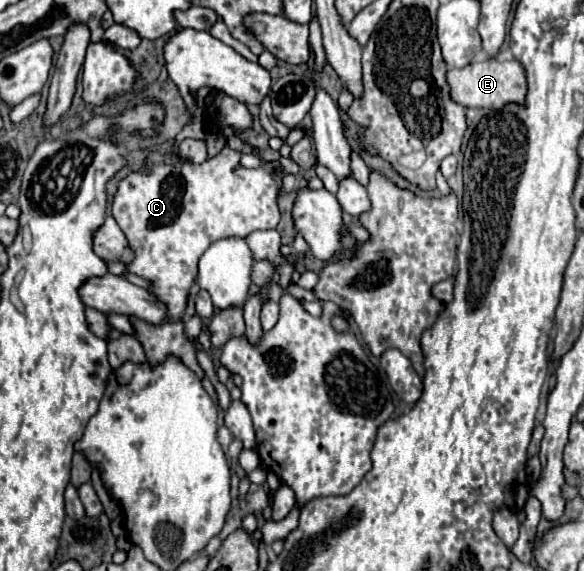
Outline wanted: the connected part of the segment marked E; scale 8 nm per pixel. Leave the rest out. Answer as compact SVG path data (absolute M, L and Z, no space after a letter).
M496 57L484 59L484 61L474 61L462 69L450 69L446 73L448 85L452 99L464 107L486 107L492 111L500 111L508 103L524 105L526 99L526 73L520 61L510 59L510 61L500 61Z

